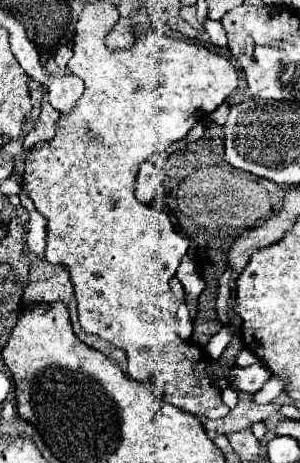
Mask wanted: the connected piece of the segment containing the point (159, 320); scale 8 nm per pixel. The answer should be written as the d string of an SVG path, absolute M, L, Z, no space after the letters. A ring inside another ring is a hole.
M149 31L147 35L141 35L137 37L135 45L131 49L125 49L125 51L107 51L105 43L103 43L103 37L75 37L73 39L73 57L69 59L67 63L67 69L73 73L73 75L79 75L83 81L85 81L85 93L79 97L77 105L73 107L73 111L69 111L67 115L61 115L59 117L59 131L55 133L55 139L47 141L47 143L39 143L39 147L35 147L35 151L31 151L31 159L25 161L25 173L23 173L23 187L29 191L33 203L35 203L35 209L47 219L47 245L45 245L45 259L47 261L57 261L65 267L69 267L71 271L71 279L73 279L73 285L75 285L75 297L77 297L77 307L79 307L79 323L83 327L83 331L87 333L93 333L93 335L99 335L101 339L113 343L115 347L123 349L127 353L127 359L129 359L129 377L139 381L139 383L151 383L152 386L162 386L163 399L167 399L169 403L181 407L183 411L189 411L197 417L201 415L207 415L209 419L219 419L219 417L225 417L229 413L229 407L223 403L221 399L221 389L213 383L213 379L207 375L207 367L209 367L209 355L205 353L205 349L197 343L191 343L189 341L183 341L179 339L177 331L173 329L173 293L171 293L171 287L169 287L169 279L171 279L171 267L177 269L175 265L179 265L181 257L187 253L187 239L173 227L171 219L167 213L163 211L157 211L149 205L143 205L141 201L135 199L135 193L133 193L133 179L137 175L137 169L139 165L153 153L161 153L169 147L169 143L175 143L179 139L183 139L189 129L199 121L199 119L205 119L209 113L213 113L227 97L229 93L237 87L237 69L231 61L227 61L225 57L217 55L217 53L211 53L203 47L197 47L193 43L187 43L183 39L171 39L171 37L165 37L157 31Z

